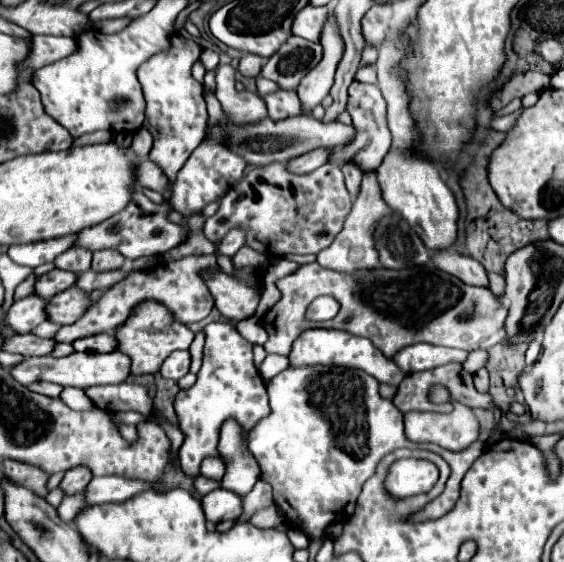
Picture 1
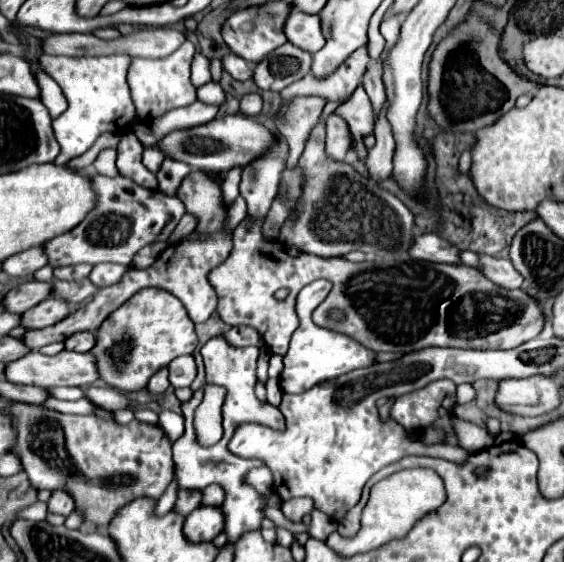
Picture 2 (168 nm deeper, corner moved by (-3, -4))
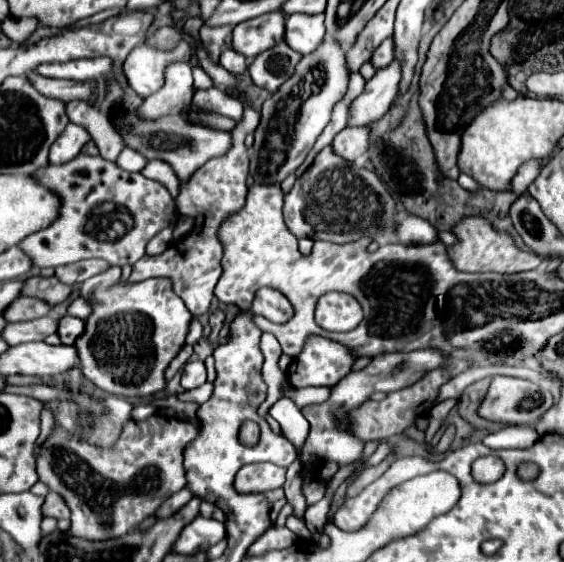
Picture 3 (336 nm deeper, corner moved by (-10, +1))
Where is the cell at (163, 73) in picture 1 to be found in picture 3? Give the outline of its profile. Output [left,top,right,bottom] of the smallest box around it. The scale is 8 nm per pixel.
[123,41,193,99]

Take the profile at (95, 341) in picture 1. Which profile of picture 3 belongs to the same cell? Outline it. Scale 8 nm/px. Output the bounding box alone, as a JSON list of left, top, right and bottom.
[59,315,85,345]

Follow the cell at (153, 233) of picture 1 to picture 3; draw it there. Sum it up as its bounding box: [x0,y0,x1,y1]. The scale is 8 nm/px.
[19,153,179,267]

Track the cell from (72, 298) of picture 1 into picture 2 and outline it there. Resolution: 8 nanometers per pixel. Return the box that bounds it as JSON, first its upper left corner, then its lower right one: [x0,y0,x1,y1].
[20,298,68,330]

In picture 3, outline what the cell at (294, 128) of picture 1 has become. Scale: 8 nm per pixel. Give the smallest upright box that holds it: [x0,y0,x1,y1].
[113,113,231,181]

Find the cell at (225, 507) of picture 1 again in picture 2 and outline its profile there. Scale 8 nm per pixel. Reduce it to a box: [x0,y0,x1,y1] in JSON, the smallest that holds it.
[184,508,224,542]

